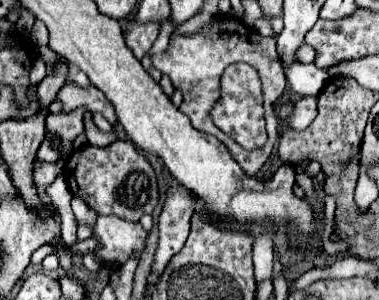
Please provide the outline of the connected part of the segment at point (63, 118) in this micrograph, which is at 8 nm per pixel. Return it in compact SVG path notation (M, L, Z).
M77 108L71 114L49 114L45 118L47 132L57 132L61 138L61 154L65 160L73 152L73 140L83 132L83 112L85 108Z

